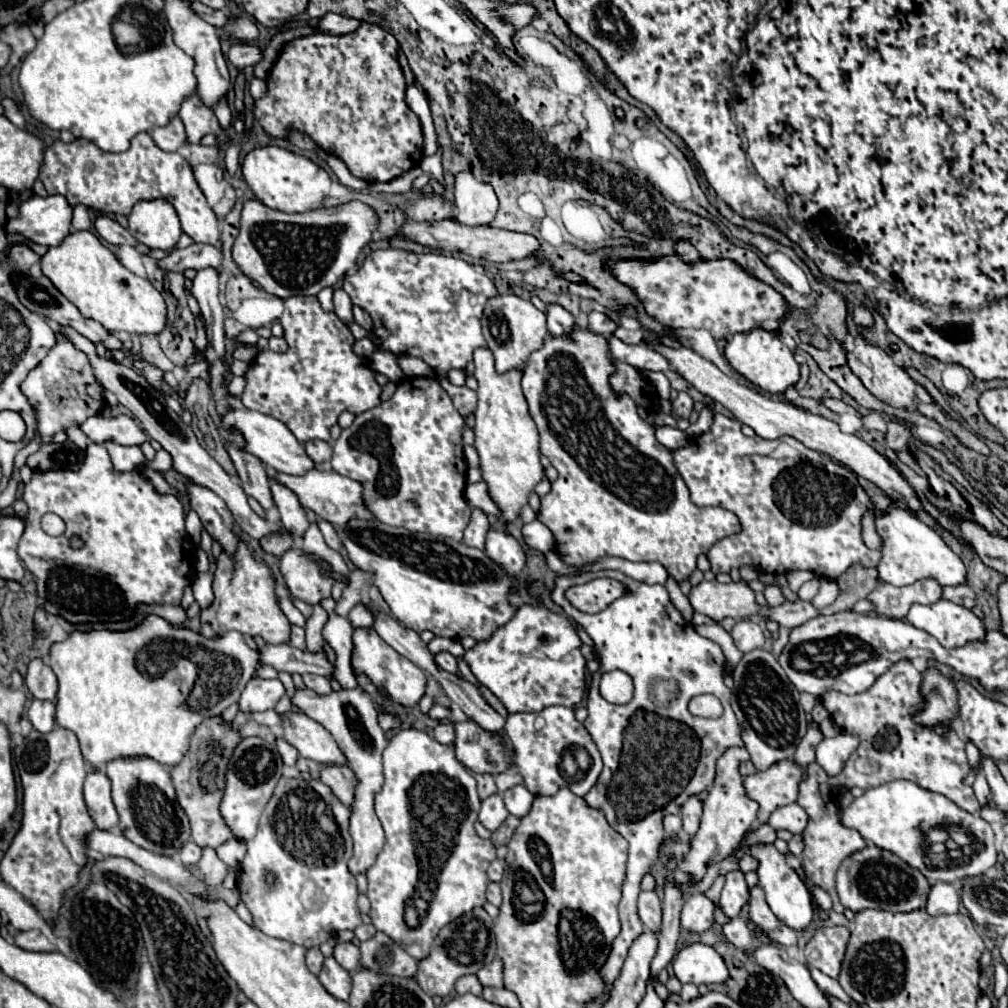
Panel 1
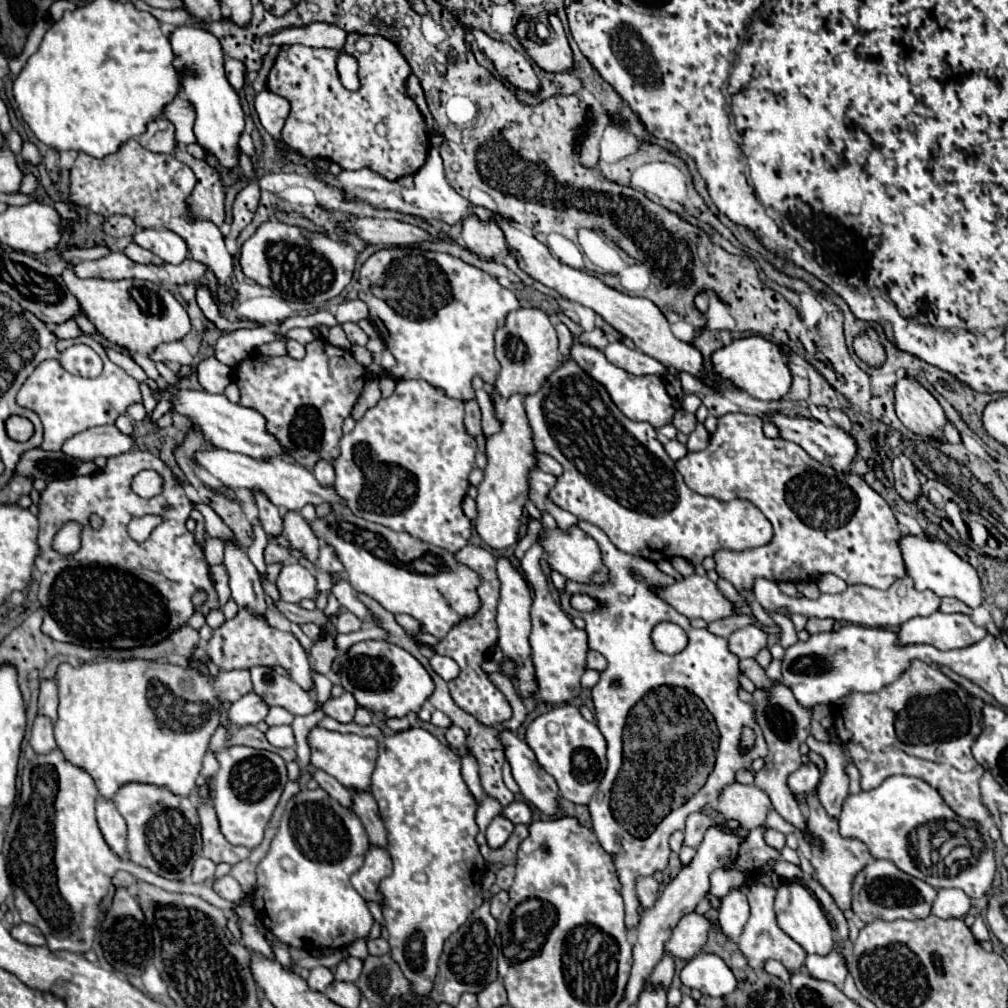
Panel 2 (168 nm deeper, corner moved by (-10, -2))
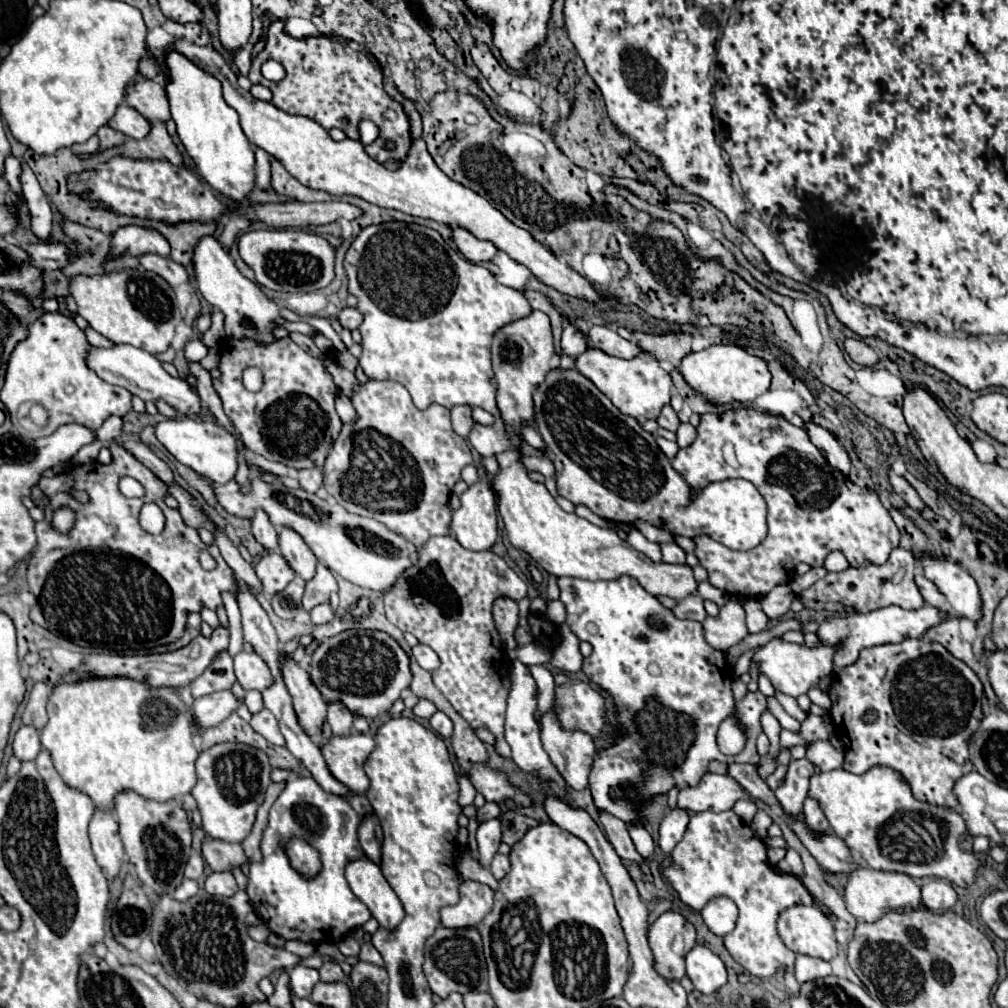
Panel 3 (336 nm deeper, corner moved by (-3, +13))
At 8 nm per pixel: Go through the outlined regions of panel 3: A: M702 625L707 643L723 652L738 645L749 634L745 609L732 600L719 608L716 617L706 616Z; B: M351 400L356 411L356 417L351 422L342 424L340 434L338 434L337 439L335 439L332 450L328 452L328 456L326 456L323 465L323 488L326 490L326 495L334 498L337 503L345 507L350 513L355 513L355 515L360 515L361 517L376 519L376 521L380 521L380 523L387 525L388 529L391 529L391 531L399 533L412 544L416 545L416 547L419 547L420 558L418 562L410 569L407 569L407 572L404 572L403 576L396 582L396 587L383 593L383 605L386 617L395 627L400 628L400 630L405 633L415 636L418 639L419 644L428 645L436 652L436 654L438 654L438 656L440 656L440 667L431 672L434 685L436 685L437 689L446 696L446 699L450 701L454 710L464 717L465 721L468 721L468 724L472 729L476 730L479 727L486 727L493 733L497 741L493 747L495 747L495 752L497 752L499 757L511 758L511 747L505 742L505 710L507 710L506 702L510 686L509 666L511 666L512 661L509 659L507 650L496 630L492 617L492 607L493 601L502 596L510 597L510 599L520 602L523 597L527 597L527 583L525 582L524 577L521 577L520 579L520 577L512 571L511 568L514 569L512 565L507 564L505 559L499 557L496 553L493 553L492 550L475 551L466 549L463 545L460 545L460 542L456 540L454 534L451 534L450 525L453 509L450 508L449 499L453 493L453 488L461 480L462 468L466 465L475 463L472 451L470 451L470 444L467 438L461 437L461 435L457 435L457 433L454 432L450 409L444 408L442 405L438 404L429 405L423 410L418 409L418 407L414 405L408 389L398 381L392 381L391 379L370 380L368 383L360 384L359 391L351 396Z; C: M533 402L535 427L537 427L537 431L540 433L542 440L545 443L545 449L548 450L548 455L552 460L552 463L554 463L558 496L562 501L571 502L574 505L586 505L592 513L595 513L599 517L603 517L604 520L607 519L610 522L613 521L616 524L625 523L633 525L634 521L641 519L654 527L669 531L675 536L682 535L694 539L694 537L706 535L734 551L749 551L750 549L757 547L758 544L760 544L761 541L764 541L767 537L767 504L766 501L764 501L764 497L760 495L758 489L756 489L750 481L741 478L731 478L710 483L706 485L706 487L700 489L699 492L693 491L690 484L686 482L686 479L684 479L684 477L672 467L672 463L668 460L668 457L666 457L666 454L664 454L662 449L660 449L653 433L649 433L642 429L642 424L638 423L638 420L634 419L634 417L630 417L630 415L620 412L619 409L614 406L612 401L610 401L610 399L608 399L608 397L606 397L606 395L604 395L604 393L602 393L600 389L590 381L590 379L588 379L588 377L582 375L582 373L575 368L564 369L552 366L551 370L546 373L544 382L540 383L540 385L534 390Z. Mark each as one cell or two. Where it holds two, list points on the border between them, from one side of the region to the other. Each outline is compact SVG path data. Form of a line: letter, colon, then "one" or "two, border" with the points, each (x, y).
A: one
B: two, border (450, 534), (431, 536), (419, 548)
C: one

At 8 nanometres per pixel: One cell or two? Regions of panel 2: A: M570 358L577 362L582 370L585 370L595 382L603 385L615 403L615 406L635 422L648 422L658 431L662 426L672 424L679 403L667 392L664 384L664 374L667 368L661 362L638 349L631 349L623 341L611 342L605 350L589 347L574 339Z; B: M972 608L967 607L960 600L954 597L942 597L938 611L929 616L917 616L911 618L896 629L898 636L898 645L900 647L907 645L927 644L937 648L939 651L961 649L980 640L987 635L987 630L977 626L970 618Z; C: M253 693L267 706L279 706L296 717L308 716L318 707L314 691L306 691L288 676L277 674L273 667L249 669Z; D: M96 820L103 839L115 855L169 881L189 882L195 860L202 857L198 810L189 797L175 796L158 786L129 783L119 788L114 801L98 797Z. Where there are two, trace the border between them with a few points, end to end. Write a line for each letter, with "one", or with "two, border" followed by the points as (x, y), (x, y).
A: two, border (602, 351), (608, 360), (634, 375), (654, 374), (662, 378)
B: two, border (938, 611), (965, 613), (968, 615)
C: one
D: two, border (114, 801), (114, 806), (126, 824), (125, 846), (128, 858)

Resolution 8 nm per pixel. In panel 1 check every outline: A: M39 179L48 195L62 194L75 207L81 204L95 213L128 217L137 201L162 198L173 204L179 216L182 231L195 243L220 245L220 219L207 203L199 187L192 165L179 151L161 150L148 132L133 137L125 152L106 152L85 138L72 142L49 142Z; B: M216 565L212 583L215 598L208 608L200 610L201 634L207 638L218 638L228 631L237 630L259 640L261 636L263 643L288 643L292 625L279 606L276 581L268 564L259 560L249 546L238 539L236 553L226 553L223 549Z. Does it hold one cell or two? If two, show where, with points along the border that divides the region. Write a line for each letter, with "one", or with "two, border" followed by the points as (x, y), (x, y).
A: one
B: one

